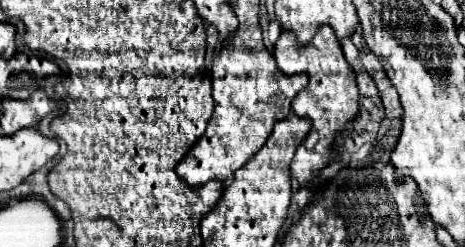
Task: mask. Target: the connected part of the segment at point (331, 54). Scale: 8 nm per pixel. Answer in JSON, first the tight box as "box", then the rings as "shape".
{"box":[274,27,358,187],"shape":[[[322,27],[320,33],[310,41],[310,45],[298,45],[290,35],[282,33],[280,39],[276,41],[274,47],[274,59],[278,63],[278,69],[286,75],[296,75],[296,73],[306,73],[310,77],[308,87],[298,93],[292,101],[292,111],[298,117],[306,117],[312,121],[312,131],[318,133],[318,143],[312,151],[300,147],[296,151],[296,157],[290,165],[290,175],[296,179],[300,187],[312,187],[314,179],[322,173],[322,169],[336,159],[338,149],[334,147],[336,137],[344,129],[352,129],[352,123],[358,115],[358,87],[356,87],[356,75],[352,67],[346,63],[342,47],[338,39],[334,37],[334,31],[330,27]]]}

